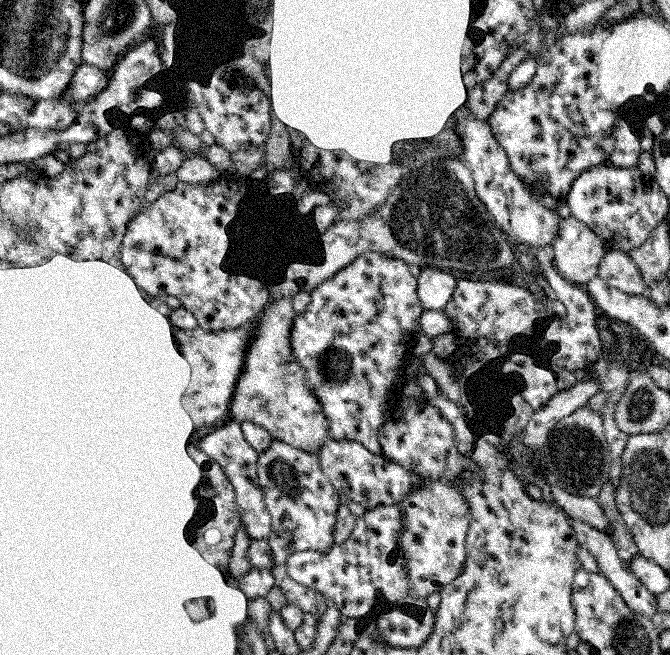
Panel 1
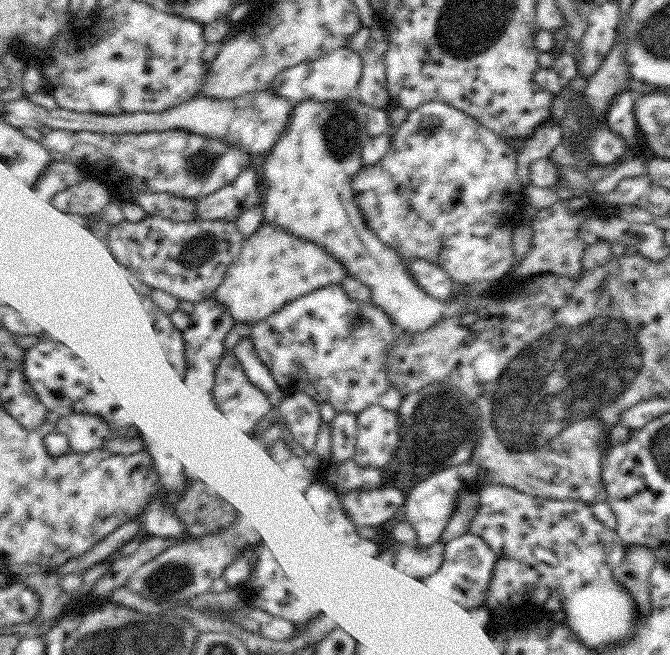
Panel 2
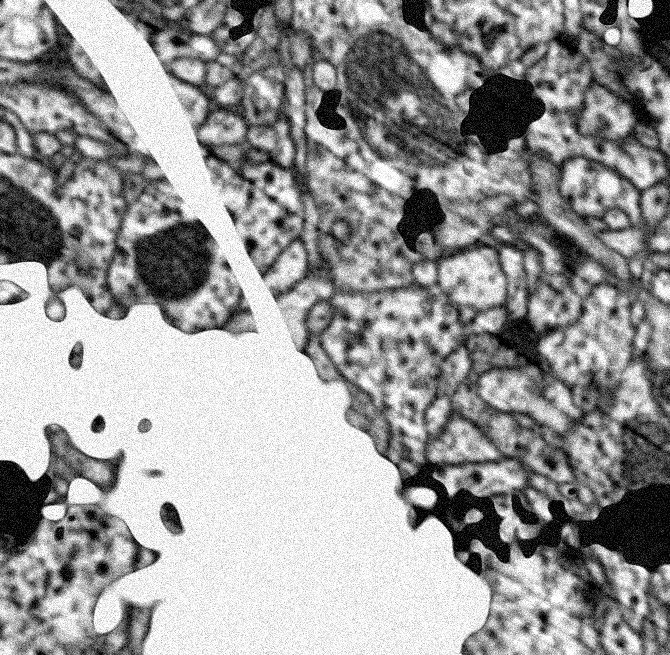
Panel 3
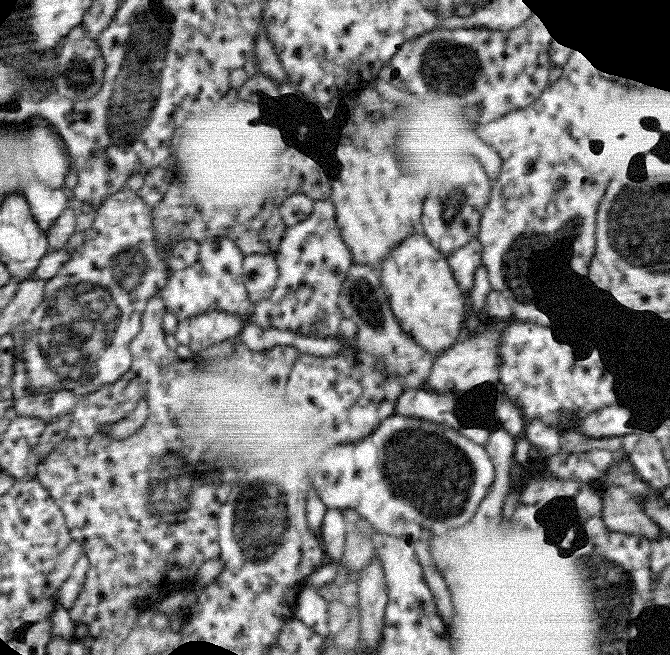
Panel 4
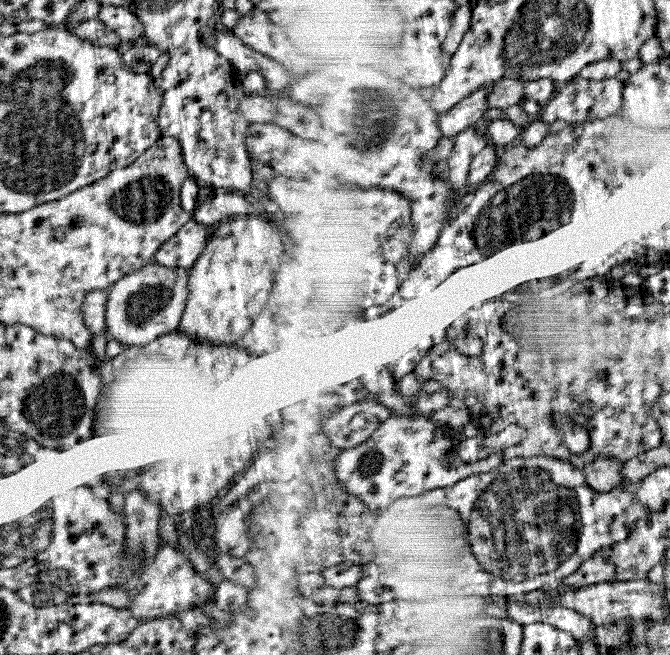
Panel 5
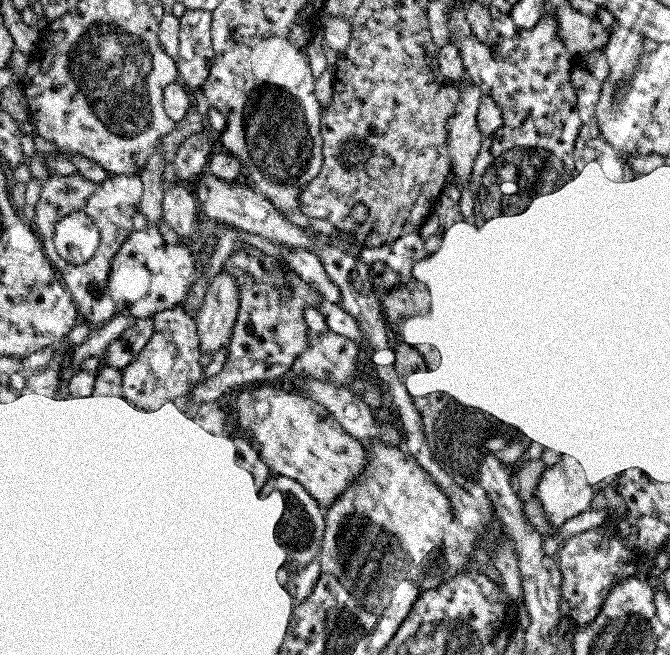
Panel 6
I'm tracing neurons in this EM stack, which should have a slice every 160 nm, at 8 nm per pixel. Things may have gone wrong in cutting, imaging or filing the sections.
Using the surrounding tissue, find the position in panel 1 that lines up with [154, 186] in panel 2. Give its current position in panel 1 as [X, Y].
[234, 540]

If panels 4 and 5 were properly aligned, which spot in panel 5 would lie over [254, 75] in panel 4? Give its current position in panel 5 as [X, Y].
[210, 583]

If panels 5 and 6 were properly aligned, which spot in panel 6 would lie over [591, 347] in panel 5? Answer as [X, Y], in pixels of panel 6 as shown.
[385, 104]

